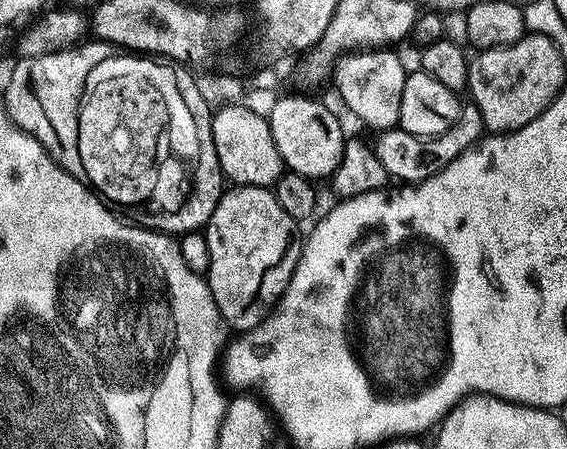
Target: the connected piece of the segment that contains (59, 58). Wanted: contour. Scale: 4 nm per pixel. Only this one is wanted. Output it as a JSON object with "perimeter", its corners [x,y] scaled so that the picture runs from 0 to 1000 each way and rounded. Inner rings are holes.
{"perimeter":[[[159,89],[102,118],[81,120],[81,287],[88,287],[88,323],[81,339],[108,370],[109,350],[145,350],[145,225],[152,225],[152,198],[159,198],[159,171],[166,171],[166,154],[173,154],[173,145],[187,145],[187,136],[210,136],[219,122],[210,102],[190,96],[176,114],[178,94]]]}

